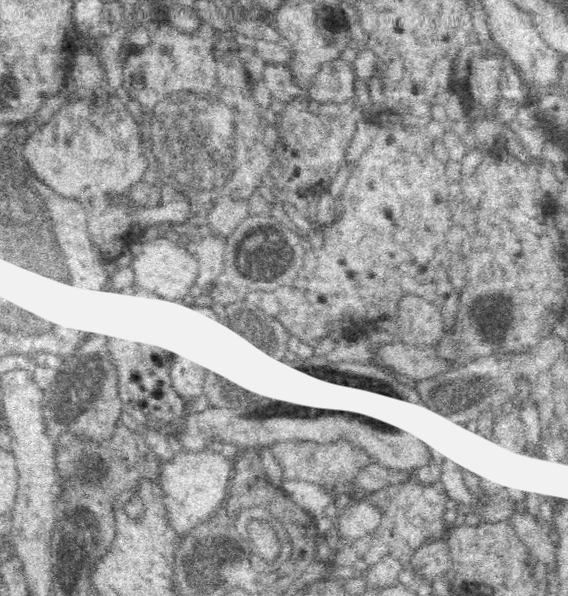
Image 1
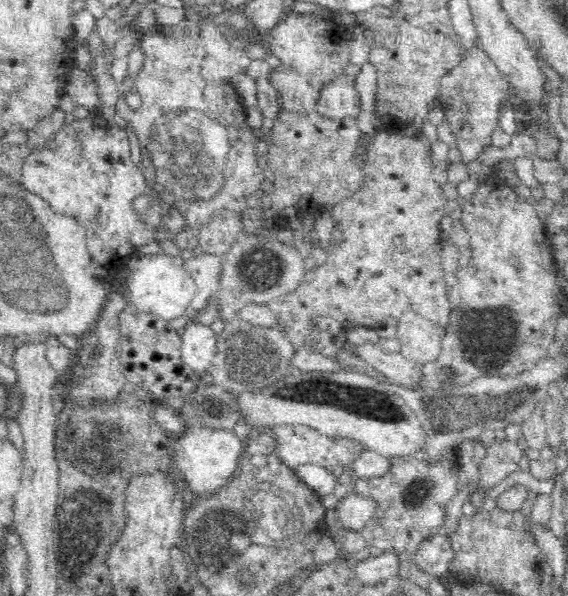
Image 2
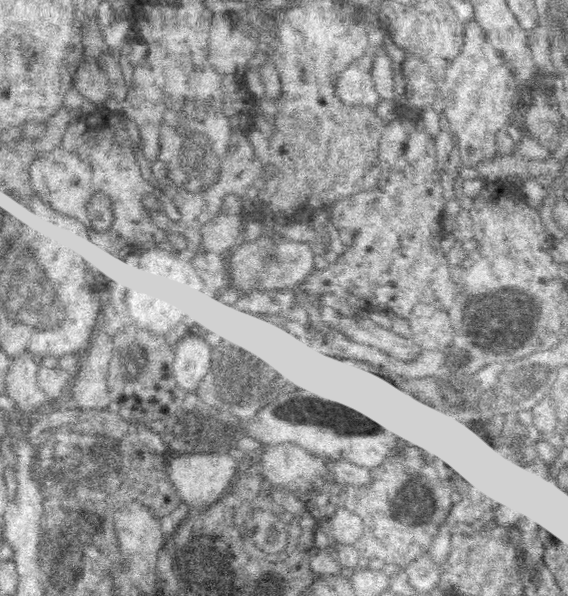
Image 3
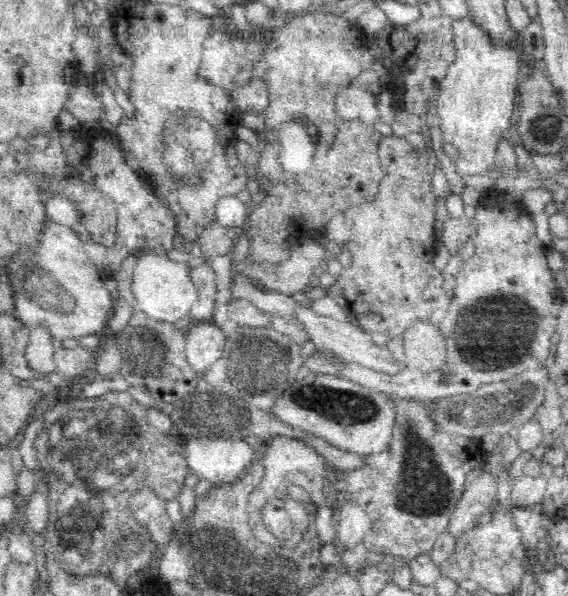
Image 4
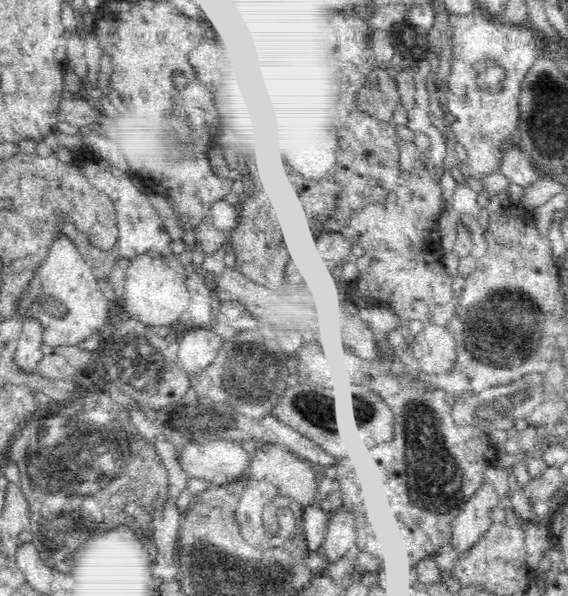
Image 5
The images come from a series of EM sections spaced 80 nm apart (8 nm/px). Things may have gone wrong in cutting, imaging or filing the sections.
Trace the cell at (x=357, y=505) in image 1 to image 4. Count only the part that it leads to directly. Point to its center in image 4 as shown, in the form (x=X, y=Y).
(x=351, y=525)

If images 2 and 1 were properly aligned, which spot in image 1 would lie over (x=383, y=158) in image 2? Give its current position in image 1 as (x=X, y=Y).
(x=387, y=144)

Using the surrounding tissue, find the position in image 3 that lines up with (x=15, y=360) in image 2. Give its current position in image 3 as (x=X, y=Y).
(x=2, y=381)

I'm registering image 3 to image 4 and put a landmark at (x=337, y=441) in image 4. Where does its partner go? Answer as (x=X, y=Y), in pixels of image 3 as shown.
(x=329, y=454)

